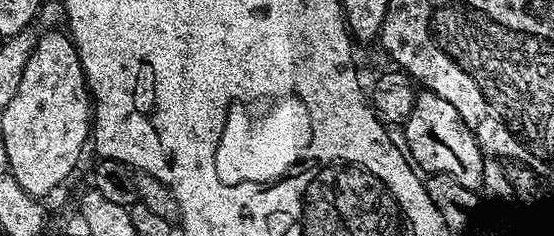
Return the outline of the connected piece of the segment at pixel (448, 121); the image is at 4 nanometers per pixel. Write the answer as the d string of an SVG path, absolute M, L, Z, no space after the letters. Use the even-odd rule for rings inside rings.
M427 90L421 91L414 102L414 110L410 110L410 118L402 127L405 134L403 147L407 155L428 174L450 174L462 182L462 186L481 187L486 157L480 150L476 135L468 129L458 110L446 102L446 98Z

